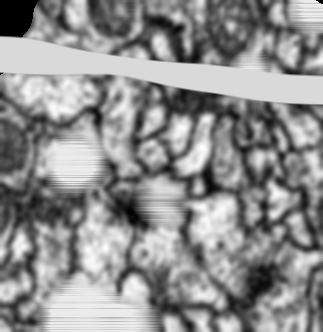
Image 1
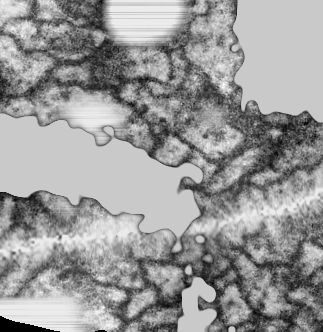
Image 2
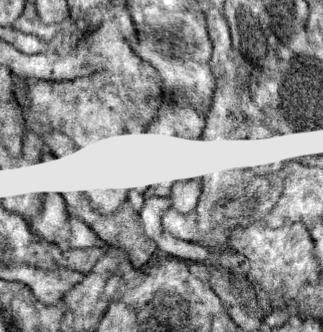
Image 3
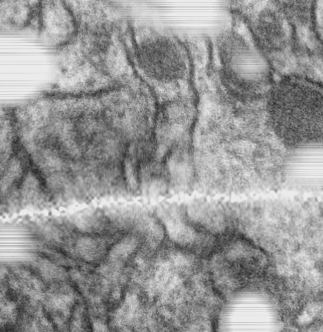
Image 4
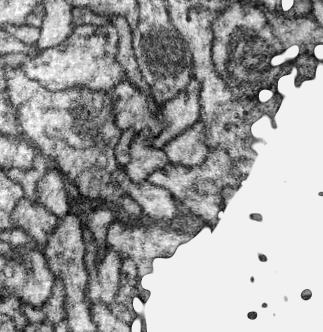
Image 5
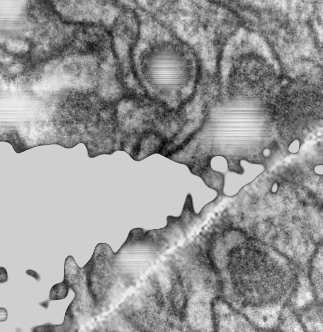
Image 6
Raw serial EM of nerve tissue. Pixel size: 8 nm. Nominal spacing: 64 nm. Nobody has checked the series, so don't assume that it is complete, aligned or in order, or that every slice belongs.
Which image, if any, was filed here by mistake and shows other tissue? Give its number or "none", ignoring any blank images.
none

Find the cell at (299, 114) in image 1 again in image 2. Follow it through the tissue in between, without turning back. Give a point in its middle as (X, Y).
(235, 309)

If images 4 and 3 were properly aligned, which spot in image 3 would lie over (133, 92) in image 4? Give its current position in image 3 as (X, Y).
(130, 72)

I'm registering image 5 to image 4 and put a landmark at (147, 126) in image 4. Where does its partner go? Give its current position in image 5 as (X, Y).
(143, 123)

